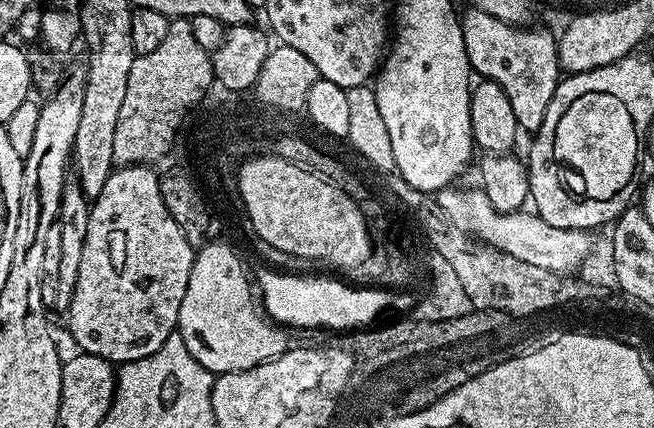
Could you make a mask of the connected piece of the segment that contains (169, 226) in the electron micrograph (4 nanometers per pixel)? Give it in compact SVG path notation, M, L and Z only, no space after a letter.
M130 164L117 167L106 178L106 186L102 186L102 194L98 194L96 200L91 201L92 213L90 214L90 226L86 226L86 246L82 246L82 263L78 266L78 282L74 286L74 298L70 302L66 313L68 319L68 332L72 340L77 344L80 352L89 352L103 360L110 360L117 365L128 363L129 360L141 360L150 354L154 354L177 331L182 310L182 298L186 298L186 286L190 282L190 270L194 259L194 245L182 234L178 222L170 218L170 210L166 210L166 202L162 202L160 193L160 176L152 173L151 167L142 164Z

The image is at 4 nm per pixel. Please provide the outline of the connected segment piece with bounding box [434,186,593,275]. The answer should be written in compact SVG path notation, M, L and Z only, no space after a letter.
M449 186L435 193L435 199L448 221L473 239L532 266L549 269L554 273L571 275L587 260L592 250L593 236L587 229L550 226L533 211L519 210L502 213L492 208L481 187L460 188Z

